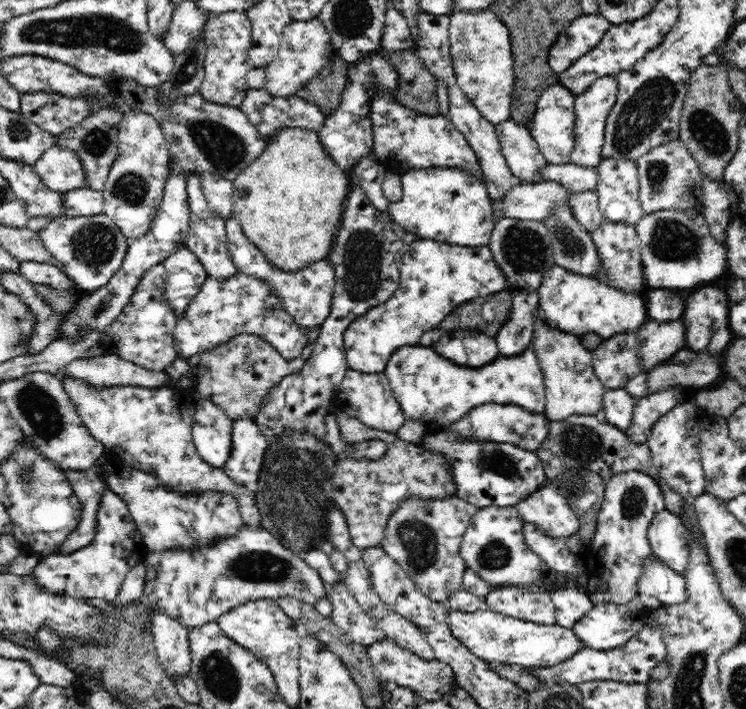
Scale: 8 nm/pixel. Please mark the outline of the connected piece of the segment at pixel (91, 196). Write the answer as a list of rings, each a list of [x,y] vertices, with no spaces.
[[[88,187],[64,193],[64,217],[85,217],[104,212],[104,193]]]

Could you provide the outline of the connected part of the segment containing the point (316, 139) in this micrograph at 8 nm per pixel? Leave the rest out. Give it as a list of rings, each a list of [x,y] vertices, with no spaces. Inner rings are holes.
[[[286,128],[271,136],[264,152],[233,180],[234,214],[244,234],[274,267],[285,272],[304,270],[312,262],[328,259],[334,236],[341,225],[342,210],[350,192],[351,171],[340,169],[334,157],[322,147],[319,132]]]

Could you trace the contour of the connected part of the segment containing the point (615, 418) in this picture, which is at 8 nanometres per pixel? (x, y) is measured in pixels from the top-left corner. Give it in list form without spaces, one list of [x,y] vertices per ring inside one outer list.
[[[625,388],[607,389],[602,397],[602,410],[608,423],[626,432],[632,424],[636,398]]]

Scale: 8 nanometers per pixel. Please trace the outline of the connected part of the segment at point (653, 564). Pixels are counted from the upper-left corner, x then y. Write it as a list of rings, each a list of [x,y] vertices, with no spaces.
[[[652,554],[641,564],[642,576],[638,579],[638,594],[656,597],[664,605],[674,605],[687,600],[685,575],[670,569],[660,557]]]

